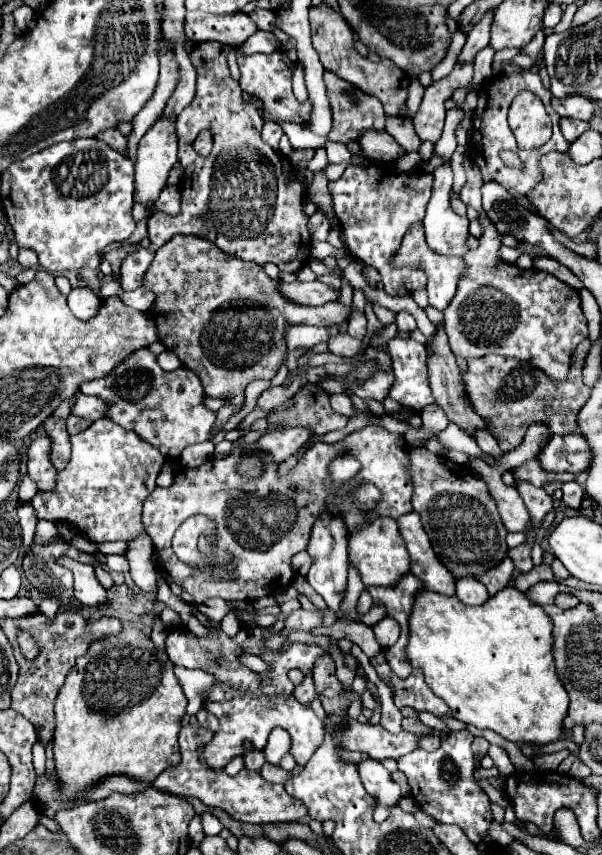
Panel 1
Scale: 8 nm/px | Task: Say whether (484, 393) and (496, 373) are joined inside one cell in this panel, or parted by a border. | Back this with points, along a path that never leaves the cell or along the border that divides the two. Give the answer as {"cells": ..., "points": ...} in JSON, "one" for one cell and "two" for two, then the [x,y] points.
{"cells":"one","points":[[494,384]]}

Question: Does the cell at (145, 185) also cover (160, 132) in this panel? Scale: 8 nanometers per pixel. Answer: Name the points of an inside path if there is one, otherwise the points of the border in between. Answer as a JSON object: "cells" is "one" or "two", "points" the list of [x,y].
{"cells":"one","points":[[158,159]]}

